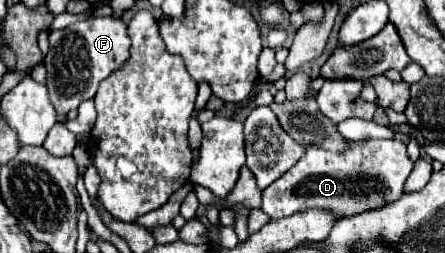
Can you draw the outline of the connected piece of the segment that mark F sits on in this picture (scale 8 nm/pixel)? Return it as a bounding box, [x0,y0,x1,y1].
[44,16,130,114]

